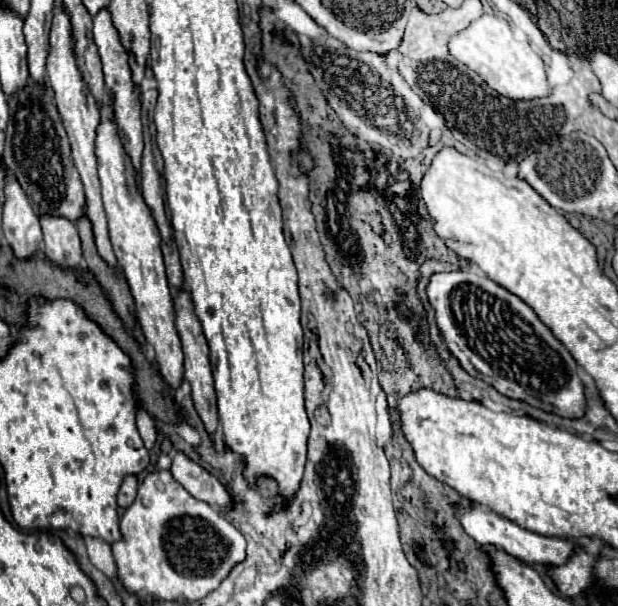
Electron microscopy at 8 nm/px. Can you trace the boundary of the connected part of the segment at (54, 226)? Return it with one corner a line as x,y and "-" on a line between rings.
39,215
43,227
43,253
59,267
79,267
83,261
77,225
65,217

